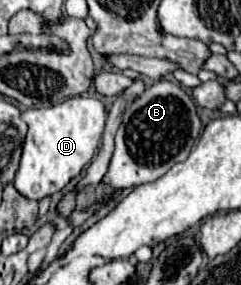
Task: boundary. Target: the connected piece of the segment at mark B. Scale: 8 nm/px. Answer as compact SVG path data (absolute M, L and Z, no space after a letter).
M159 81L147 87L147 91L123 115L123 123L115 135L115 151L109 171L101 183L115 189L131 189L159 179L175 163L187 159L199 131L201 121L187 91L183 91L175 81Z

